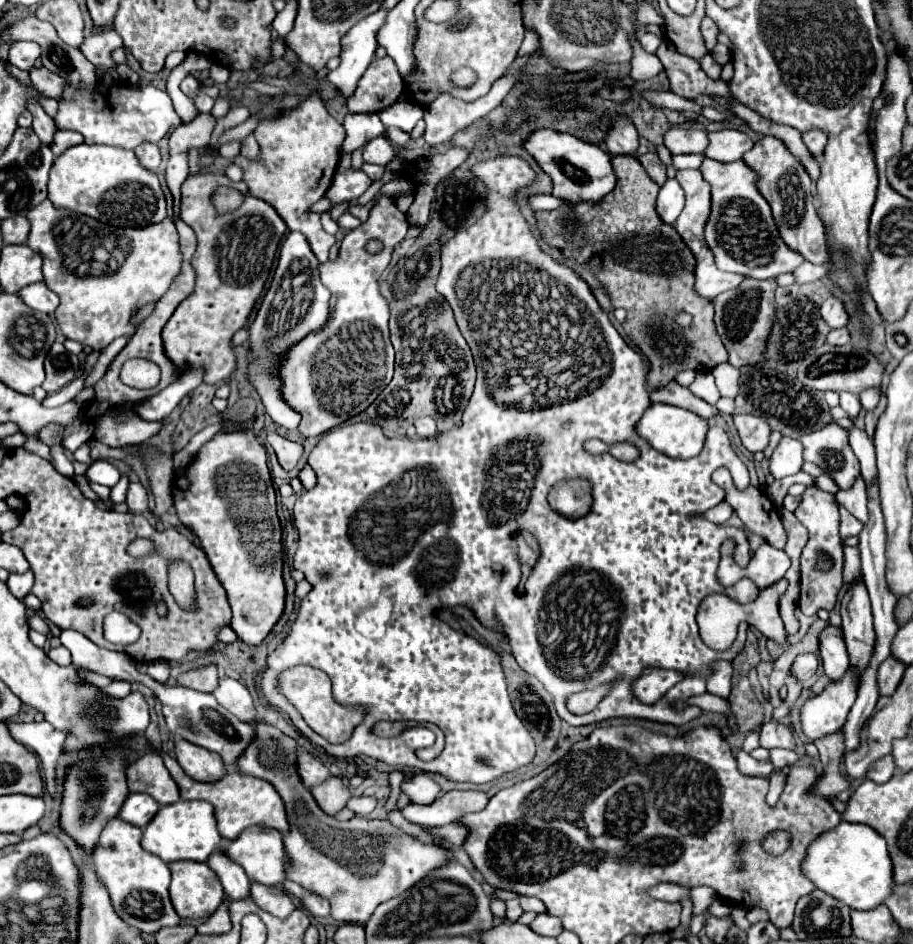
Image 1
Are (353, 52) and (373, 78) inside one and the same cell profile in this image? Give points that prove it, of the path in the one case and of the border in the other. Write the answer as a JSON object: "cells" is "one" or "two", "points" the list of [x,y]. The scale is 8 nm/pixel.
{"cells":"two","points":[[347,101],[349,96],[357,89],[359,80],[367,71],[369,64],[372,64],[372,61],[376,58]]}

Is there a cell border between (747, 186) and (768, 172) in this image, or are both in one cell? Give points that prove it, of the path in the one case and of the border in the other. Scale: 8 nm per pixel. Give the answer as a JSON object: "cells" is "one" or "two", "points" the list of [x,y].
{"cells":"two","points":[[743,159],[757,172],[757,186],[763,198],[767,200],[771,207],[778,231],[781,233],[782,239],[794,251]]}

